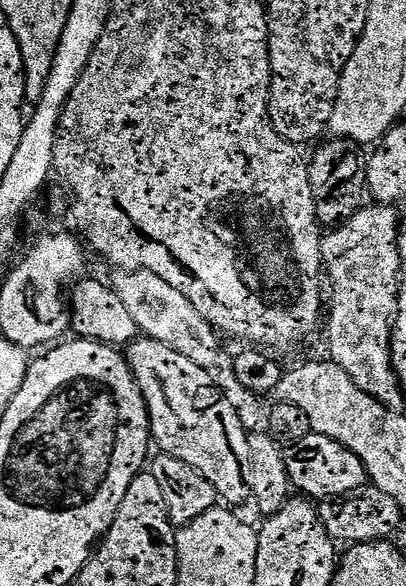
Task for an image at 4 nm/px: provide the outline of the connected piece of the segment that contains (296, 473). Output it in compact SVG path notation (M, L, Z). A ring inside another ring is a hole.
M312 431L307 438L298 440L297 443L288 445L284 449L287 462L287 474L289 483L298 493L319 502L328 496L350 496L366 487L369 475L359 462L355 454L347 446L335 442L335 438L327 438L323 434Z

